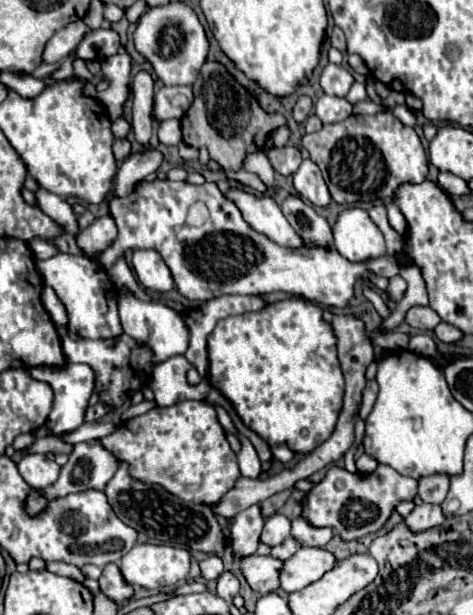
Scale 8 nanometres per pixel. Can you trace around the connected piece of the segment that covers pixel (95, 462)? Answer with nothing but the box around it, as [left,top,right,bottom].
[24,440,118,516]

